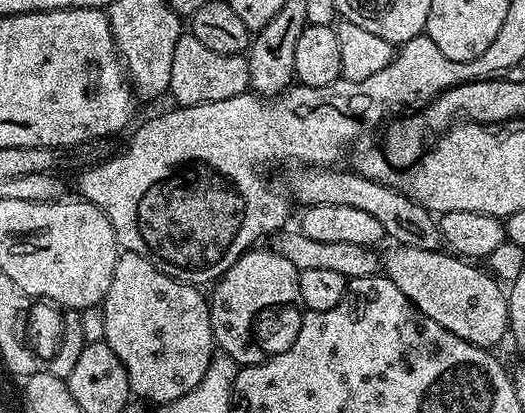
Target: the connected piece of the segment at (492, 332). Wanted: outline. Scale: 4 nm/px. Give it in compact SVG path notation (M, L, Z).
M400 245L390 246L390 251L383 255L383 274L406 295L413 304L431 321L439 321L443 329L455 333L455 337L463 337L463 341L486 349L496 348L501 338L506 338L509 331L509 301L502 284L489 274L488 270L481 271L476 262L466 261L444 250L428 251Z

